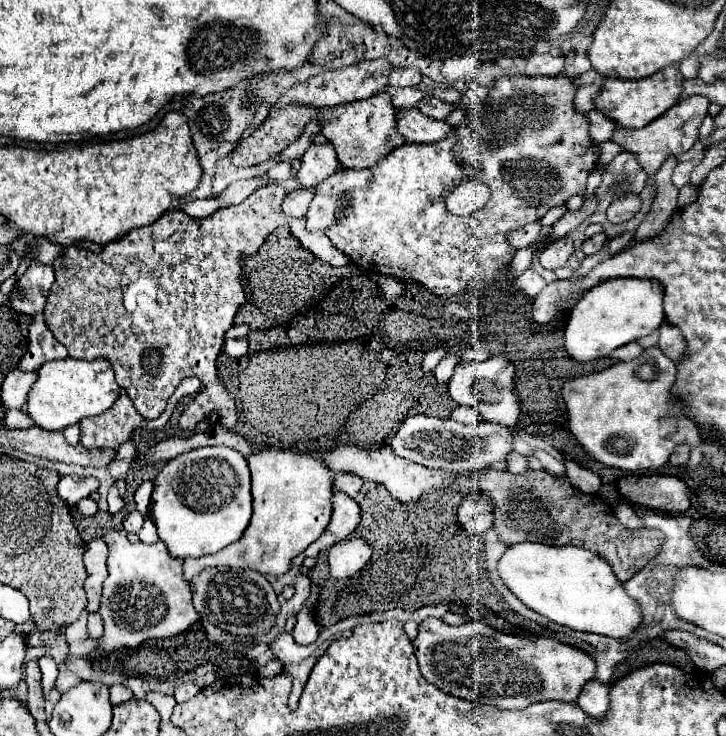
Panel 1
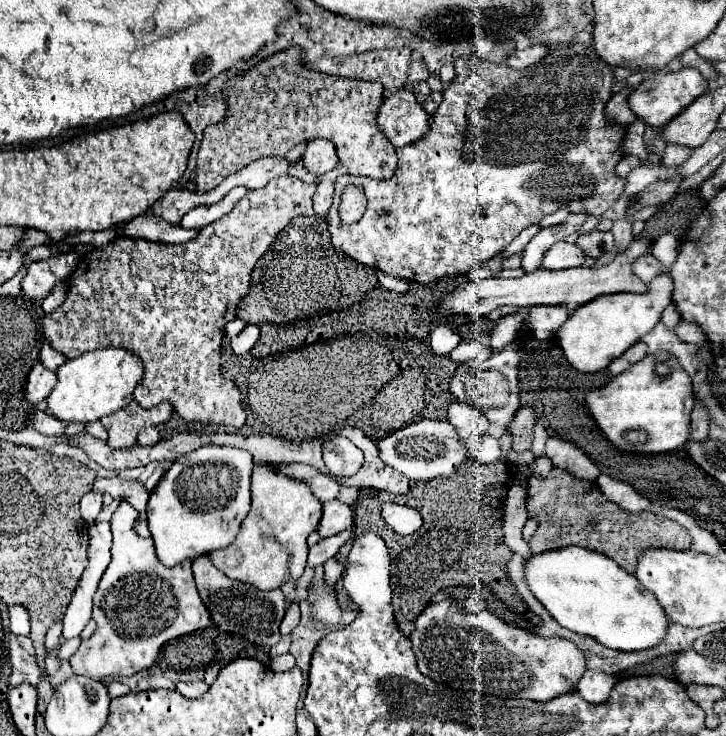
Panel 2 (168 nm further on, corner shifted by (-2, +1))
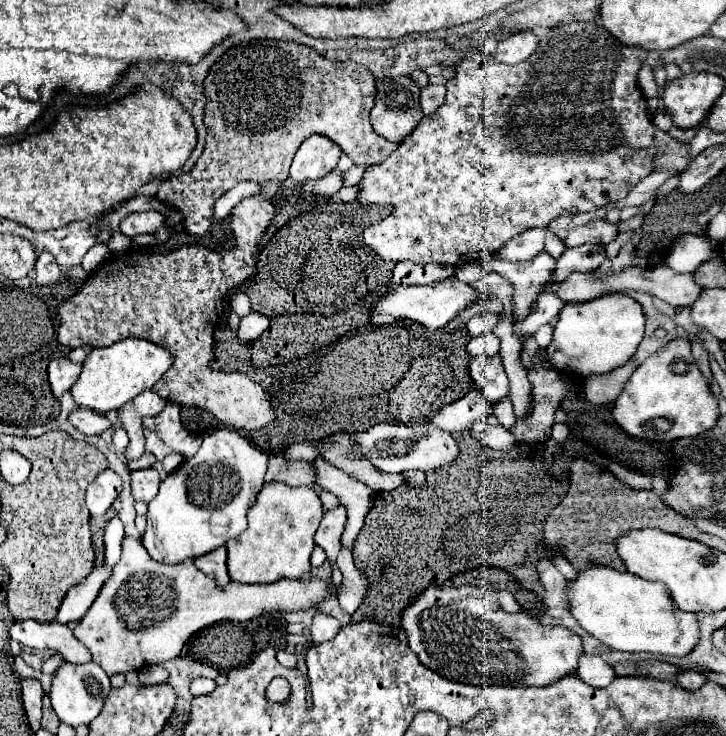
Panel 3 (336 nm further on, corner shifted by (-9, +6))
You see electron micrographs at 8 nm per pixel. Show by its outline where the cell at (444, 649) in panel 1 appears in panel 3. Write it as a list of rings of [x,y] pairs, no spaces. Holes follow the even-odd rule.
[[[428,587],[404,613],[402,629],[408,633],[410,649],[420,661],[438,675],[468,683],[468,685],[498,685],[498,687],[550,687],[562,677],[576,673],[582,657],[582,639],[566,627],[538,625],[528,613],[506,613],[498,605],[494,591],[486,587]]]

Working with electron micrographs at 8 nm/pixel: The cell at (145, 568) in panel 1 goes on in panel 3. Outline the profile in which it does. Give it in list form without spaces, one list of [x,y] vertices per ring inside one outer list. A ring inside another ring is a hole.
[[[124,537],[120,563],[112,569],[108,583],[104,583],[104,589],[98,593],[82,623],[74,629],[74,635],[88,647],[92,661],[112,677],[178,657],[184,643],[198,629],[208,625],[220,621],[248,621],[270,611],[298,611],[318,605],[326,593],[328,585],[320,579],[282,579],[270,585],[230,583],[218,587],[196,569],[192,559],[178,565],[164,565],[148,555],[142,539]]]

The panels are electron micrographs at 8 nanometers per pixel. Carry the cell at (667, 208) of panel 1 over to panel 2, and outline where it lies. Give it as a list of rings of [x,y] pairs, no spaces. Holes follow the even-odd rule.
[[[667,144],[665,146],[665,154],[663,154],[663,164],[665,166],[679,166],[681,162],[687,160],[689,154],[691,154],[691,148],[687,148],[687,146]]]

